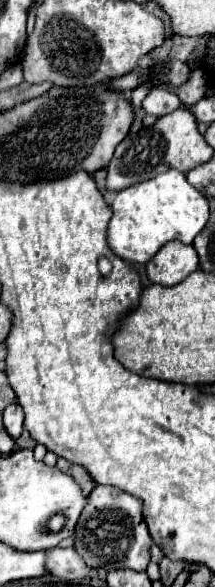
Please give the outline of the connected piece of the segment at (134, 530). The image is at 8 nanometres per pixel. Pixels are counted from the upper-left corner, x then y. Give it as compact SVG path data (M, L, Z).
M97 485L87 497L87 505L75 525L75 551L83 561L95 571L115 571L115 569L133 569L145 571L151 559L151 535L147 531L141 501L117 487Z

